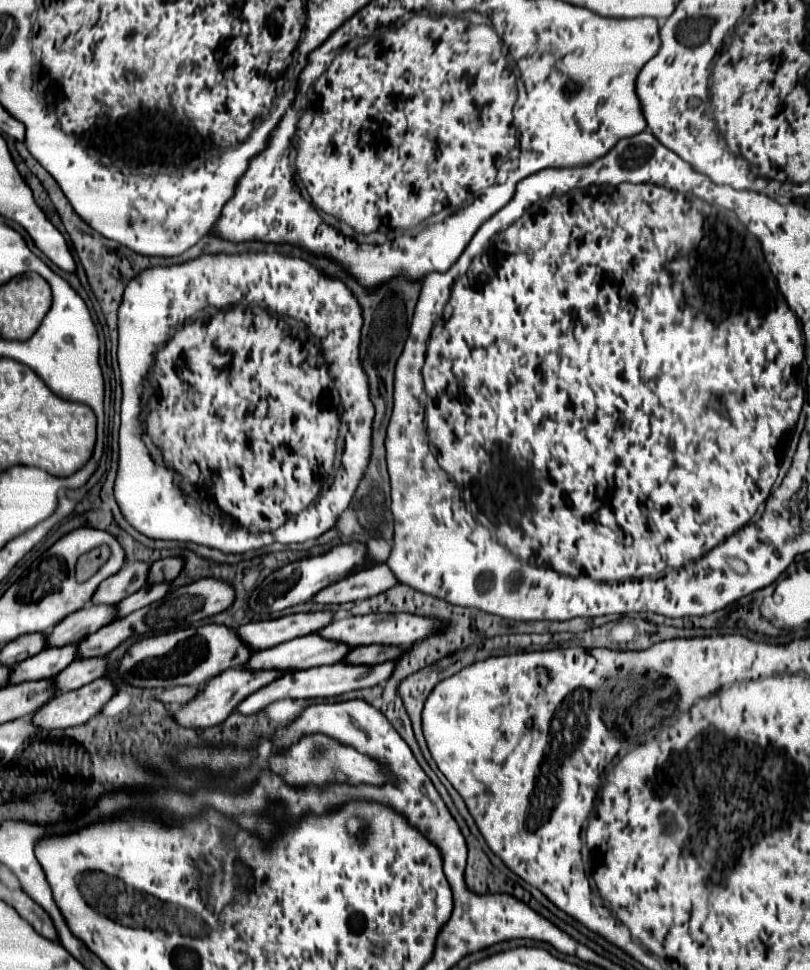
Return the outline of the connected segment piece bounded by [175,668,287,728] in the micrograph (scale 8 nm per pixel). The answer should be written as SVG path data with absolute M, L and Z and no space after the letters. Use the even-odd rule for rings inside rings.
M247 668L225 670L219 676L215 676L205 688L201 688L201 692L195 700L191 700L187 706L181 706L175 712L175 720L187 728L207 728L207 726L221 724L239 706L239 702L243 702L249 694L253 694L261 686L267 686L269 682L273 682L285 674L287 674L287 670L247 670Z

